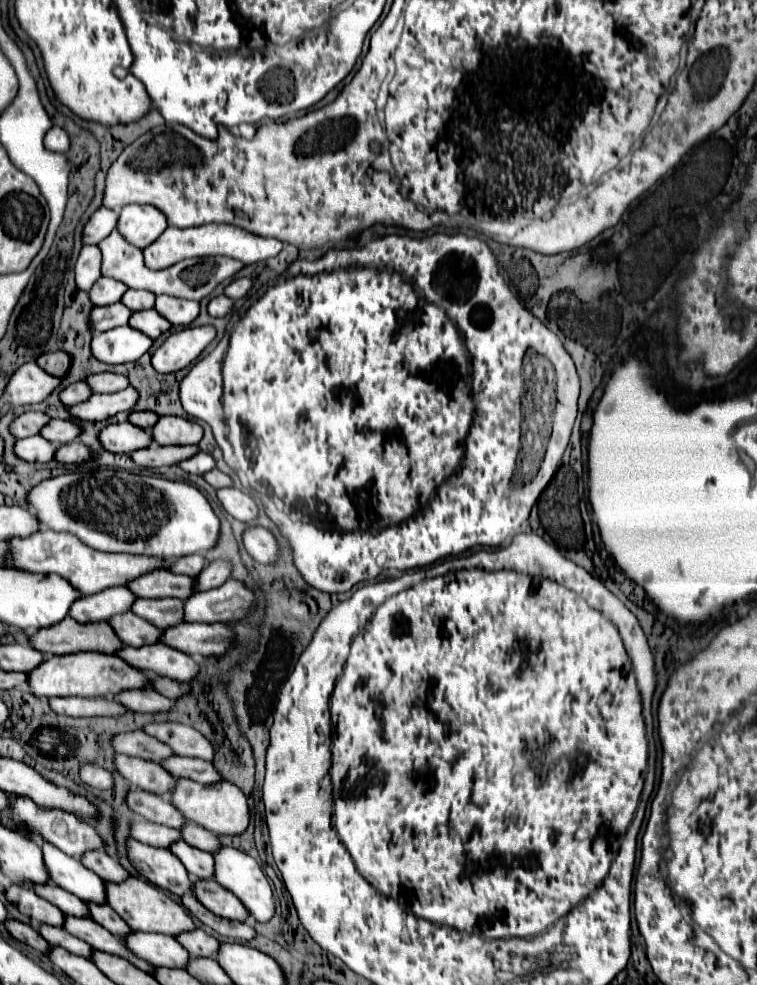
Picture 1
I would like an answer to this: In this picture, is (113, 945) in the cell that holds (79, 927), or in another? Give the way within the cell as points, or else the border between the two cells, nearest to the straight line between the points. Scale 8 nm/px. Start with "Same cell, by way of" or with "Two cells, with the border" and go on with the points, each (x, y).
Same cell, by way of (96, 935)

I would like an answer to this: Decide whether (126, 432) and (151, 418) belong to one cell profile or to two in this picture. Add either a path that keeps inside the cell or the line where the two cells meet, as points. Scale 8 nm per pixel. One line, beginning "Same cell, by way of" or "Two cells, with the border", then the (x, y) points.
Two cells, with the border (127, 420), (130, 423), (133, 423), (135, 426), (141, 427), (142, 429), (150, 429)

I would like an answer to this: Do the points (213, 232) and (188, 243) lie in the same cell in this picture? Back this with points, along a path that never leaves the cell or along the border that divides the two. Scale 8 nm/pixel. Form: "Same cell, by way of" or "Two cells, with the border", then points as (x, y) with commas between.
Same cell, by way of (191, 251)

